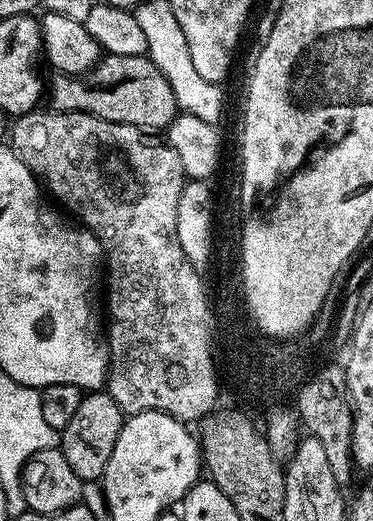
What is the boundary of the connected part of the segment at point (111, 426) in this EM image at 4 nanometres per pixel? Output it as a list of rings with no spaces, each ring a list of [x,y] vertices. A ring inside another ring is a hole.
[[[92,390],[84,395],[74,419],[60,432],[58,445],[61,456],[70,462],[70,470],[81,482],[99,481],[103,477],[106,462],[110,462],[114,442],[118,442],[118,434],[125,419],[126,413],[120,409],[118,402],[114,402],[108,391]]]

